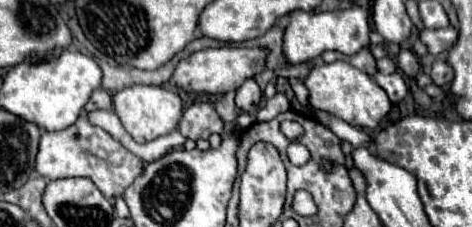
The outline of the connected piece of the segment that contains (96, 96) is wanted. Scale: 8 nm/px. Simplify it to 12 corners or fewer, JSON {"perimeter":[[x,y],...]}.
{"perimeter":[[96,89],[84,111],[112,109],[112,95]]}

